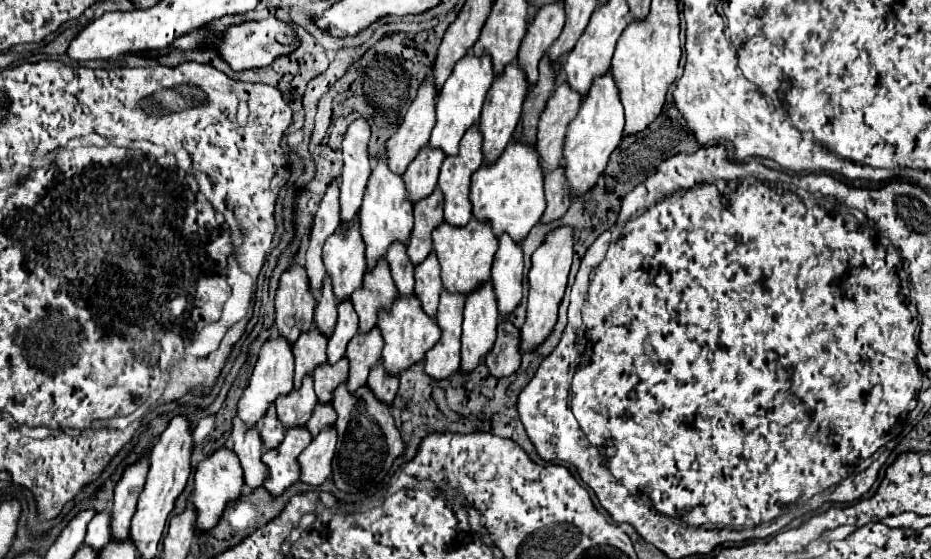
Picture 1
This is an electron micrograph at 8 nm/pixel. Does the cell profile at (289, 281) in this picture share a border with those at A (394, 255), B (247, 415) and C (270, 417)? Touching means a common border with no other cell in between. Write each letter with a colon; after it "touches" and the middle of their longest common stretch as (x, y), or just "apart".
A: apart
B: touches (285, 337)
C: apart

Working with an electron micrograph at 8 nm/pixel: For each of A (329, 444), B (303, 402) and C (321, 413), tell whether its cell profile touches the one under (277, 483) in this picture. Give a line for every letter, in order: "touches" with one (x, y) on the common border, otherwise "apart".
A: touches (299, 459)
B: touches (295, 426)
C: touches (309, 431)

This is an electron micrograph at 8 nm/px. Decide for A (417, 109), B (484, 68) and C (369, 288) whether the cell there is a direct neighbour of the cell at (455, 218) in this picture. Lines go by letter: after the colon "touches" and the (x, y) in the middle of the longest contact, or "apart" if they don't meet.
A: apart
B: touches (460, 140)
C: apart

